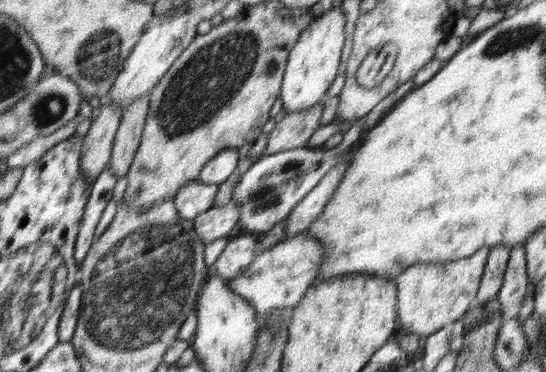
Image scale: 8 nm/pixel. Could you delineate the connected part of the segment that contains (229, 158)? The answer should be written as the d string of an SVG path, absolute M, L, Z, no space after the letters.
M226 149L213 156L199 172L198 180L204 186L221 185L236 170L240 160L238 149Z

